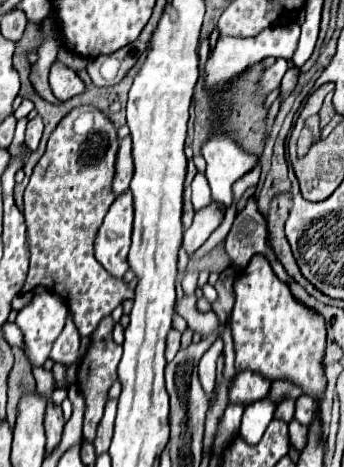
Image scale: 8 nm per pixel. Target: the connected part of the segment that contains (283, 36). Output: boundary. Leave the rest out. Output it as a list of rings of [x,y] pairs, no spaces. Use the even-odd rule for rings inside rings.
[[[291,24],[287,28],[267,28],[263,32],[259,32],[255,38],[219,38],[215,50],[211,52],[207,64],[205,64],[205,72],[207,72],[207,86],[217,86],[217,90],[221,90],[231,78],[235,78],[237,74],[241,74],[245,68],[257,64],[259,60],[263,60],[265,56],[273,56],[273,58],[287,58],[291,60],[295,48],[299,42],[299,26]]]

